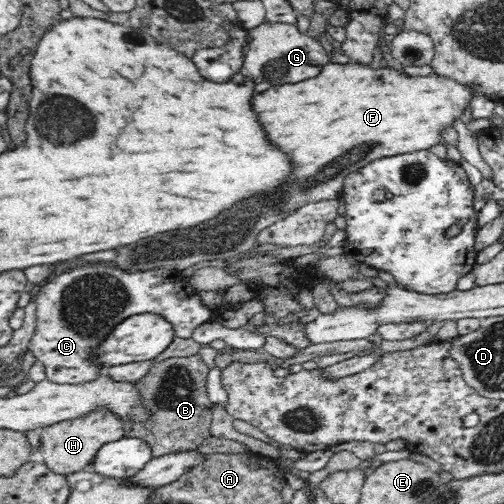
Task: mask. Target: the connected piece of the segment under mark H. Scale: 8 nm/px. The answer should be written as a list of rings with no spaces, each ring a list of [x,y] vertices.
[[[96,413],[74,420],[57,422],[38,430],[41,434],[40,448],[33,449],[33,456],[56,474],[66,475],[86,468],[96,461],[97,452],[109,442],[124,437],[124,422],[114,414]]]

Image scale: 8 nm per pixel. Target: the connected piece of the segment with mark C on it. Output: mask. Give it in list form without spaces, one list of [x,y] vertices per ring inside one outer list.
[[[86,264],[86,266],[80,266],[80,268],[74,268],[74,270],[68,270],[68,272],[62,272],[60,276],[56,276],[52,282],[48,282],[48,284],[44,284],[41,286],[40,292],[38,292],[38,298],[36,298],[37,302],[37,325],[32,336],[32,339],[29,343],[29,350],[33,353],[33,356],[40,360],[43,365],[45,366],[45,375],[46,379],[51,380],[52,382],[57,383],[82,383],[88,382],[92,378],[98,378],[98,374],[104,368],[97,368],[90,364],[90,361],[87,360],[87,351],[94,350],[94,348],[99,346],[99,343],[103,342],[103,339],[115,328],[116,324],[122,322],[122,319],[128,318],[129,316],[136,315],[136,314],[146,314],[151,313],[154,315],[163,316],[170,324],[173,326],[173,330],[175,331],[175,337],[179,337],[182,339],[191,338],[194,336],[194,331],[200,328],[201,324],[208,321],[216,321],[218,318],[218,314],[220,314],[220,309],[224,308],[222,305],[214,310],[210,310],[210,308],[206,308],[204,304],[202,304],[202,298],[200,298],[200,292],[194,289],[187,281],[183,280],[182,274],[175,269],[169,270],[164,269],[162,267],[156,269],[147,268],[144,271],[134,271],[129,270],[129,268],[108,268],[108,266],[96,266],[96,264]]]

